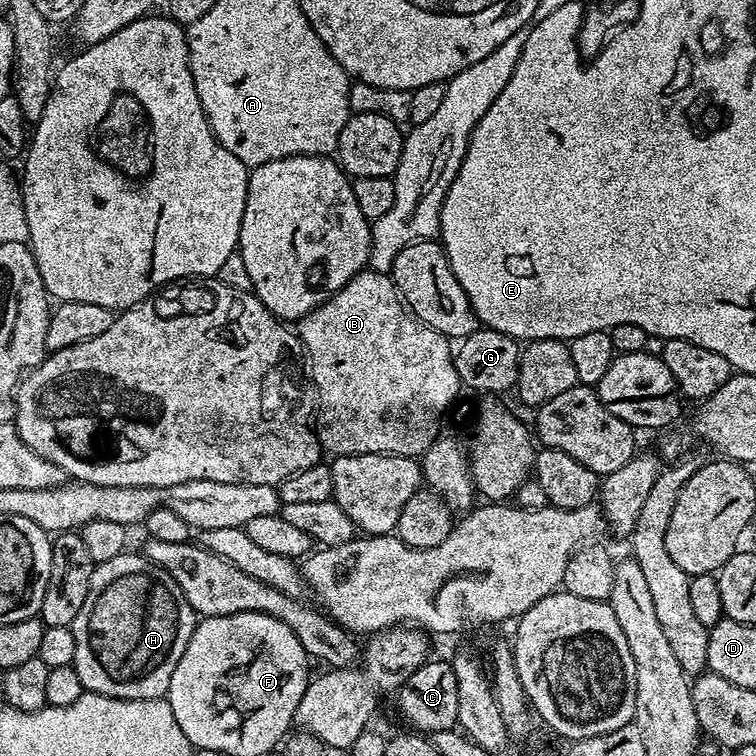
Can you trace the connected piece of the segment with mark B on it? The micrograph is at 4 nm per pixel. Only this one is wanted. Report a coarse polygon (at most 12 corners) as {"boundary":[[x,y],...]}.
{"boundary":[[391,275],[299,321],[329,457],[423,457],[462,392]]}

